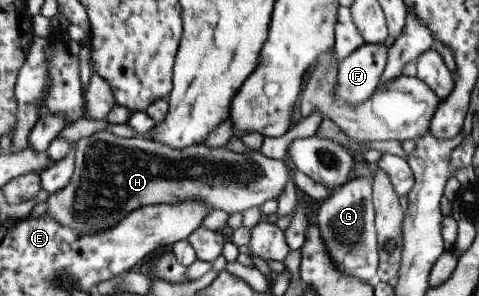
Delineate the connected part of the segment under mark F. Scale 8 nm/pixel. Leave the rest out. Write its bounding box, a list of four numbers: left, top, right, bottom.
[336,43,387,107]

